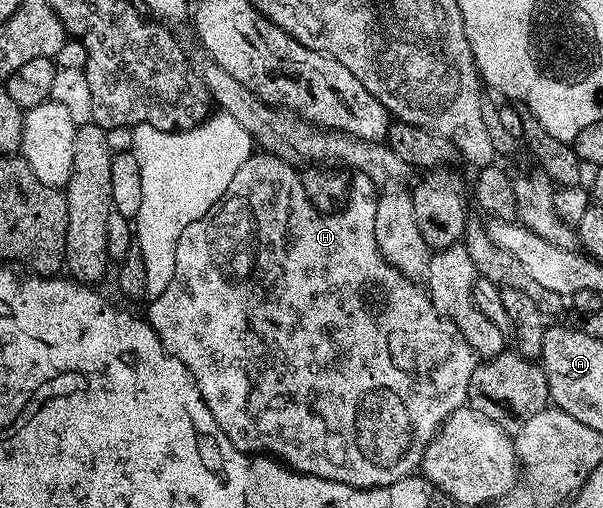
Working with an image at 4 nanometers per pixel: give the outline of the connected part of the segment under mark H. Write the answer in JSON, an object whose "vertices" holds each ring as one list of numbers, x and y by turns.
{"vertices":[[259,151,257,154,252,154,248,158,248,162,244,162,244,166,240,166,240,170,236,170,236,175,232,177,232,183,229,184,226,195,217,204,213,204,208,211,201,213,192,222,192,226,184,229,184,234,180,234,180,242,176,242,176,274,172,274,172,283,168,285,168,290,164,290,164,294,160,294,160,298,149,301,148,323,154,327,154,333,160,338,167,354,175,356,190,371,208,410,212,410,212,418,216,418,216,426,220,426,220,430,224,430,224,434,228,438,228,442,232,442,232,446,236,446,242,452,265,454,275,460,281,460,293,472,303,472,305,476,324,478,332,482,347,484,353,488,388,486,392,482,400,482,400,478,415,475,421,469,424,450,432,442,432,438,440,430,442,423,455,410,467,403,476,357,472,346,468,346,468,342,464,342,464,334,460,334,460,330,456,330,456,326,452,326,452,322,448,322,448,318,441,316,436,310,436,306,432,306,425,287,419,286,404,274,400,274,400,270,396,270,384,258,384,254,380,254,380,246,376,246,376,206,378,201,374,181,369,180,366,176,355,175,349,185,346,202,337,210,321,212,305,196,299,173,299,169,295,168,293,164,286,164,280,158,271,156,269,152]]}

